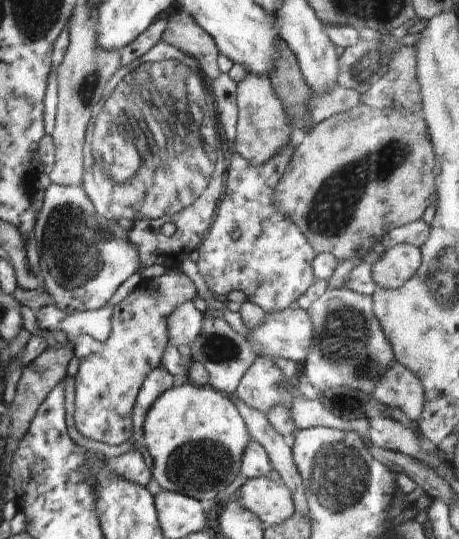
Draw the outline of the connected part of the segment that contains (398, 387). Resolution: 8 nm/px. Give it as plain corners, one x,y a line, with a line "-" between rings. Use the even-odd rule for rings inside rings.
396,360
377,382
372,394
380,403
402,409
411,421
422,415
426,403
426,394
418,376

